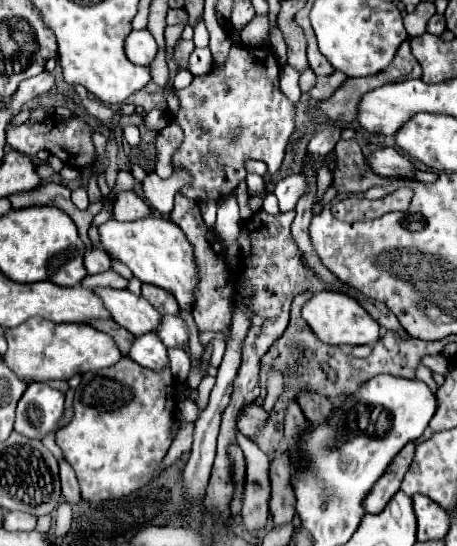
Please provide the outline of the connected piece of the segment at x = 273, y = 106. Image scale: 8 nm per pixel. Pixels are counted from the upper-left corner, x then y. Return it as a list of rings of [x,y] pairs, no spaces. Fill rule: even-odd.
[[[242,44],[232,46],[226,62],[220,68],[214,68],[204,76],[194,76],[188,88],[174,90],[174,94],[180,100],[180,108],[178,108],[178,118],[174,112],[170,120],[184,130],[184,142],[172,156],[172,168],[188,170],[192,174],[192,180],[178,190],[182,196],[196,202],[220,200],[230,196],[232,190],[240,184],[240,180],[246,178],[246,170],[244,170],[246,158],[266,162],[270,180],[274,181],[277,178],[278,170],[284,160],[286,142],[290,138],[290,132],[294,132],[296,128],[296,110],[294,104],[280,90],[280,64],[272,48],[268,46],[246,48]],[[232,136],[238,138],[234,144],[230,144],[228,140]]]

